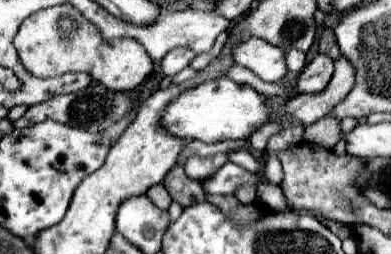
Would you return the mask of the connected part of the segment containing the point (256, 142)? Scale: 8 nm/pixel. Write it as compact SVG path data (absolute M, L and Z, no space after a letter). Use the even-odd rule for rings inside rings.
M271 121L271 123L265 123L261 129L257 129L251 137L249 137L249 145L257 151L257 153L263 153L265 147L267 147L267 141L271 135L279 133L281 131L281 123L279 121Z

